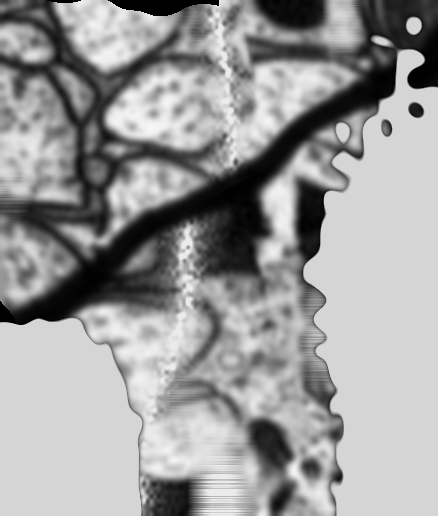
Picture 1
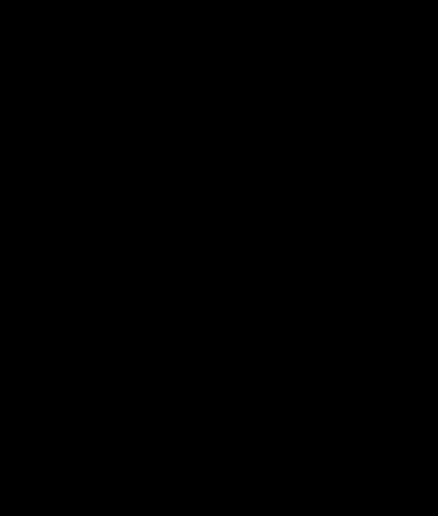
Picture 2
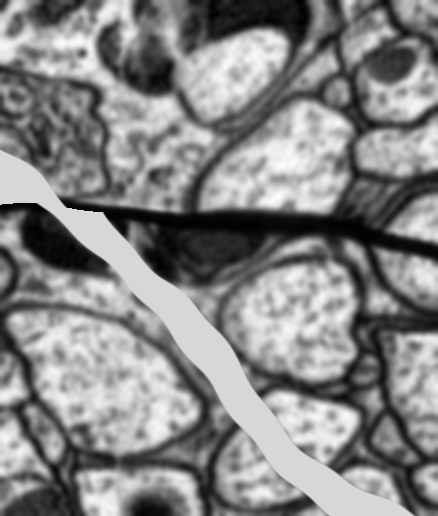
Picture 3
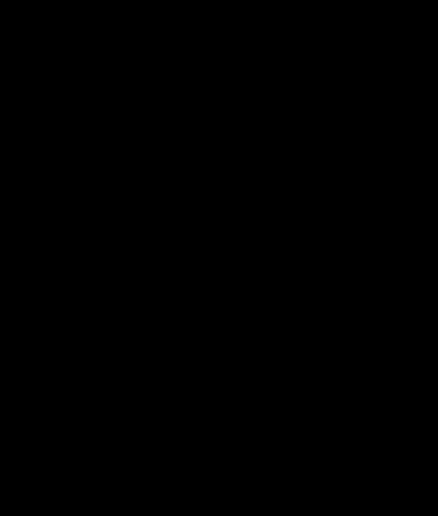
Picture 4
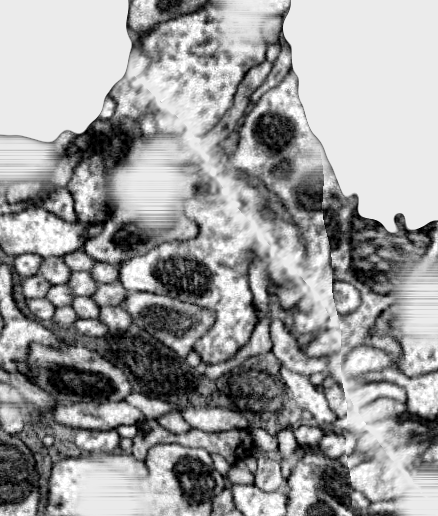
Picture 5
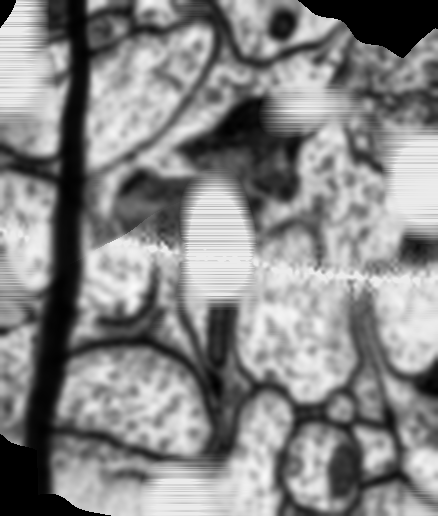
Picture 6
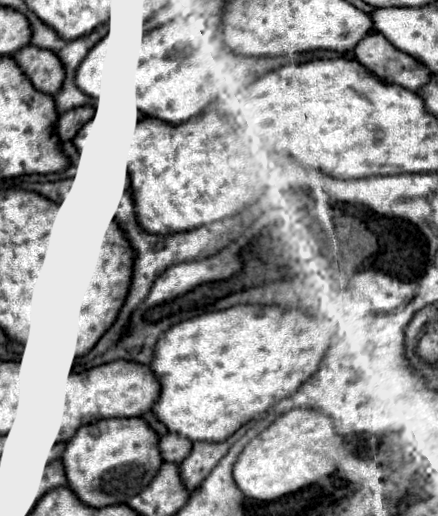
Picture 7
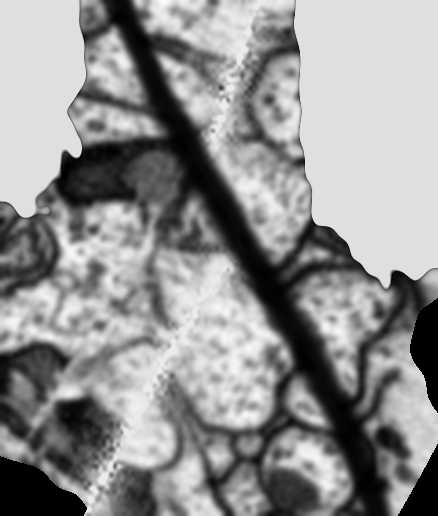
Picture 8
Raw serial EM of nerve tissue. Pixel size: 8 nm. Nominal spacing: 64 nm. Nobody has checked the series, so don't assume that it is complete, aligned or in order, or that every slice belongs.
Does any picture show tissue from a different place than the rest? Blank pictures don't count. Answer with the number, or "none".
5

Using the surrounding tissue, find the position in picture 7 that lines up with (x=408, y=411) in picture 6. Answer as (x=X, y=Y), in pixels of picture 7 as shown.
(x=203, y=506)

